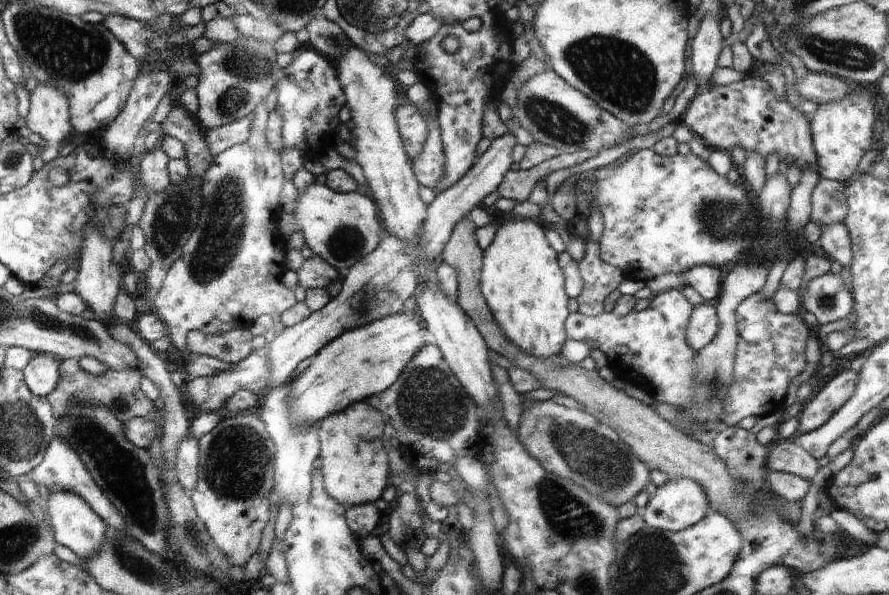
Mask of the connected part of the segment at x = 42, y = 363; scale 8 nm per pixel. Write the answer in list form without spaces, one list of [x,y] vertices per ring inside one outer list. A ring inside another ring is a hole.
[[[35,353],[22,370],[25,383],[34,396],[47,397],[60,378],[60,362],[49,354]]]

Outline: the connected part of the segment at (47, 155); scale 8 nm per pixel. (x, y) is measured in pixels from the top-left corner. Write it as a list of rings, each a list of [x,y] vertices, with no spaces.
[[[38,84],[29,95],[30,108],[25,120],[28,128],[46,142],[40,155],[44,162],[50,163],[72,132],[70,100],[58,88],[46,84]]]

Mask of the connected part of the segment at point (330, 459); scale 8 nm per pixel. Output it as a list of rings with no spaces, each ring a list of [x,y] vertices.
[[[356,402],[346,410],[320,421],[321,471],[326,492],[346,507],[374,503],[387,487],[389,460],[382,446],[386,420],[367,402]]]

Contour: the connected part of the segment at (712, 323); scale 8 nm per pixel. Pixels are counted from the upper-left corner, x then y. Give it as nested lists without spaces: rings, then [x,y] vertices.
[[[708,302],[706,305],[693,306],[692,314],[688,318],[686,324],[686,342],[688,346],[699,352],[714,340],[714,336],[718,334],[718,316],[716,316],[716,309],[714,303]]]

